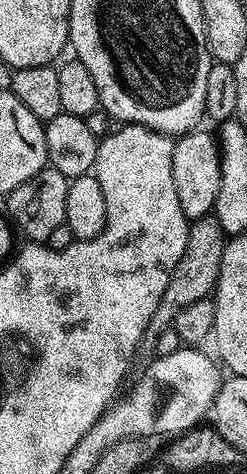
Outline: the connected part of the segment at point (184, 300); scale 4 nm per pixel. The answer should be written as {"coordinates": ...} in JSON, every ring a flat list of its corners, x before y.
{"coordinates":[[207,216,205,218,196,218,190,222,190,231,188,232,188,244,184,244,184,256,180,256,180,264,176,264,176,268,172,272,172,276,168,280,168,288,164,288,164,296,160,296,160,304,156,304,156,312,152,312,152,320,148,320,148,328,144,328,144,336,142,337,142,345,140,347,141,357,146,357,146,360,153,359,155,357,156,351,154,349,158,346,158,341,165,336,166,330,168,331,173,327,176,316,180,316,180,312,184,312,184,308,188,308,188,304,196,304,196,300,204,300,205,298,210,298,214,293,214,288,218,284,218,277,220,276,220,260,224,256,224,248,226,247,228,238,227,235,223,234,220,224,212,216]]}

